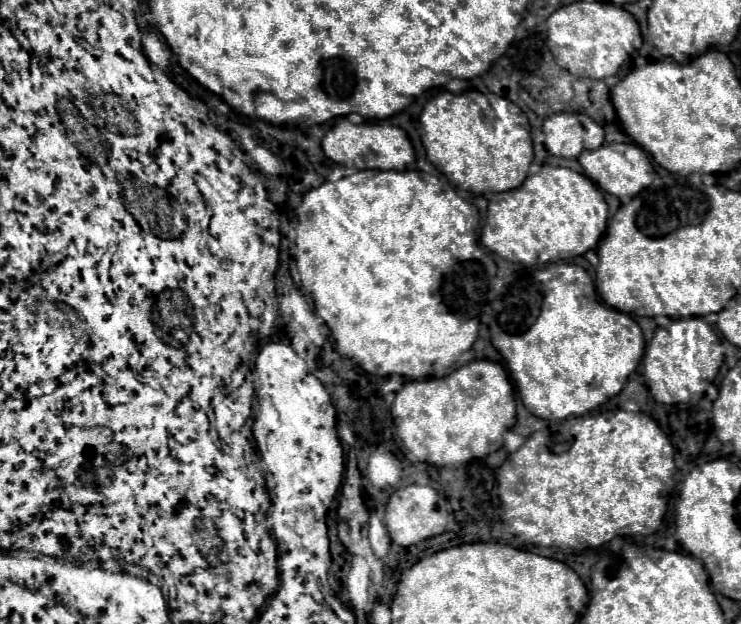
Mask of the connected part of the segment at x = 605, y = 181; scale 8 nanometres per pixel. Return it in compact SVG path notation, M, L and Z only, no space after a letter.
M619 142L603 144L603 146L597 148L597 150L587 150L587 152L583 152L577 160L579 160L579 164L583 166L585 174L587 174L595 184L599 184L605 192L609 192L609 194L615 196L615 198L631 198L631 196L635 196L641 188L645 188L645 186L651 184L647 156L645 156L645 152L643 152L639 146L635 146L635 144L619 144Z

